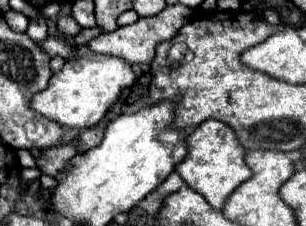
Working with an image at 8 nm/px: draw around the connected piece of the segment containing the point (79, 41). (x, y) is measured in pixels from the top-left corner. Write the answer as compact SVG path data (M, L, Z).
M98 27L96 28L83 28L81 32L73 37L72 41L76 46L81 46L87 44L91 39L102 33L102 30Z

